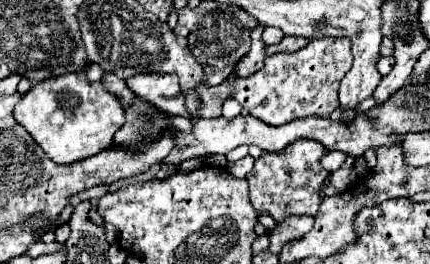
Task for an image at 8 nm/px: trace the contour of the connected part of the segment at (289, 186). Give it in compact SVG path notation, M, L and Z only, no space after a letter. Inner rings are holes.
M295 141L279 153L261 153L253 171L247 175L249 196L256 211L259 214L267 212L276 223L289 215L315 215L321 203L319 189L327 177L327 171L319 167L319 157L325 153L327 149L315 141ZM275 189L281 189L279 197L275 197Z

